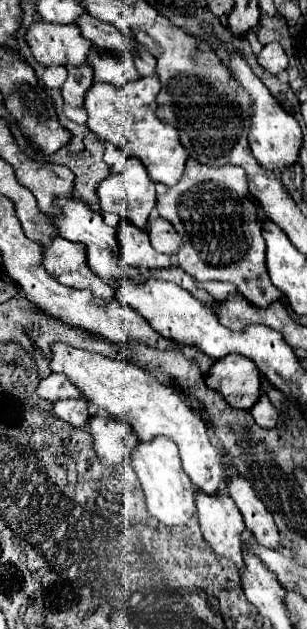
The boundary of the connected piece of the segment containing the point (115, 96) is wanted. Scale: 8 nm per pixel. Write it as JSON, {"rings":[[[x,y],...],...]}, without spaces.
{"rings":[[[155,75],[139,77],[133,83],[127,83],[123,87],[114,87],[111,83],[99,83],[95,81],[89,91],[85,93],[83,107],[87,112],[89,129],[103,141],[109,141],[123,149],[126,155],[137,157],[143,161],[149,177],[155,183],[165,183],[167,187],[175,185],[175,181],[181,179],[187,151],[183,151],[183,145],[179,143],[179,135],[175,133],[175,127],[165,125],[155,115],[155,95],[159,93],[159,79]]]}

